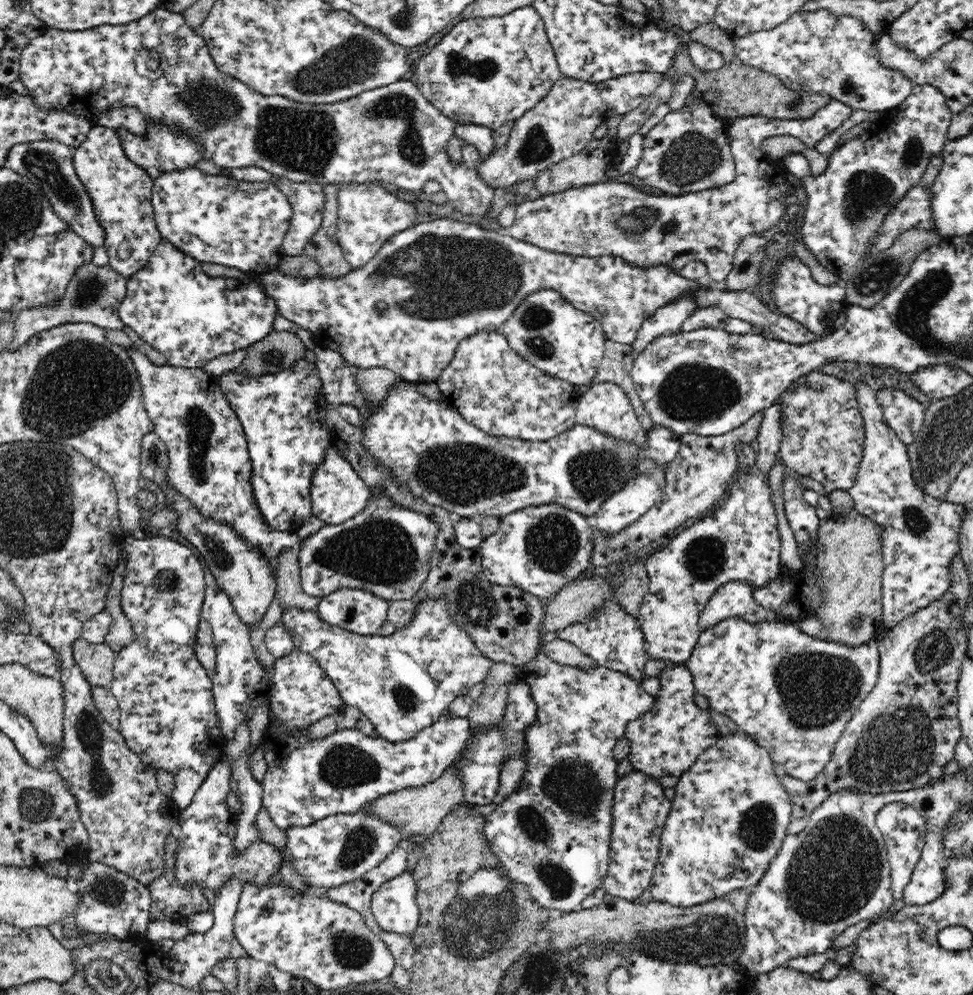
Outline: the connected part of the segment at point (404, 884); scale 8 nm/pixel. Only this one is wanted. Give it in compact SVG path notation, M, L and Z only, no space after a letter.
M411 872L384 882L370 900L371 912L380 929L412 937L420 921L417 888Z

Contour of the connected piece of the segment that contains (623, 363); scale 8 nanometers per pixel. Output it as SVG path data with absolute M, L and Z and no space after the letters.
M606 340L605 351L603 352L601 361L598 363L599 365L594 378L589 383L579 385L579 391L581 394L584 394L592 384L598 384L598 382L612 382L617 384L628 395L639 417L641 426L648 432L655 425L646 412L631 377L633 363L637 356L631 344L622 344L614 342L613 340Z

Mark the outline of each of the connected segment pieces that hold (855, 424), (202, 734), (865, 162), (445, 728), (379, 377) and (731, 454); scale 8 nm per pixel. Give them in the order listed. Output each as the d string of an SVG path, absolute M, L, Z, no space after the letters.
M819 370L796 378L780 396L782 435L784 436L780 443L778 457L787 472L821 482L827 494L833 490L848 491L854 486L863 457L865 429L855 393L856 389L852 382L843 378L839 379L833 374L822 373L822 370Z
M155 535L148 536L145 539L136 539L132 536L126 536L123 542L123 550L127 552L128 559L123 578L123 587L121 588L121 607L124 614L131 622L134 631L134 640L127 644L120 653L117 653L116 659L113 664L114 680L110 682L108 688L112 691L112 694L117 698L119 704L120 718L118 729L120 734L124 737L128 748L136 753L140 760L154 769L164 769L174 775L176 780L176 788L172 792L172 802L180 810L187 808L193 800L194 794L198 791L198 788L205 782L209 776L210 768L220 760L220 756L224 753L225 738L222 735L222 729L220 729L220 721L218 720L218 713L216 713L215 700L212 690L211 674L204 665L198 661L196 653L194 653L194 644L196 644L196 634L198 634L198 623L201 619L201 608L205 599L205 570L199 561L199 558L192 553L192 549L170 539L166 536Z
M914 85L912 94L906 100L893 109L882 111L879 119L872 121L864 134L838 145L830 153L828 166L821 174L811 174L809 162L802 153L783 156L781 160L787 172L798 177L800 186L806 190L807 204L804 206L805 214L800 230L802 241L826 269L842 276L850 274L864 260L867 246L881 228L886 214L910 187L920 182L930 158L940 155L949 140L949 126L953 116L944 99L934 87Z
M515 678L509 683L507 690L507 707L501 718L500 725L494 725L489 729L472 731L472 725L468 717L452 717L446 720L438 720L430 726L422 729L417 735L404 742L390 742L382 737L372 738L362 734L360 730L338 728L336 732L321 739L310 741L308 728L302 728L290 736L276 734L279 732L277 720L273 720L271 710L268 712L268 728L266 728L266 740L270 746L264 750L267 770L263 782L262 807L266 809L275 826L286 830L294 826L312 826L328 816L336 814L354 814L362 811L366 804L370 804L386 794L396 793L405 789L414 789L434 782L442 777L446 768L457 768L458 775L464 783L466 806L484 806L493 803L500 785L500 770L502 762L508 758L520 758L526 756L526 730L536 722L538 707L532 699L530 685L526 679Z
M350 366L356 377L359 389L365 392L365 402L369 408L378 408L386 400L390 388L398 382L404 381L398 375L384 369L374 368L363 370L358 366Z
M762 412L756 413L739 428L721 436L704 437L693 433L680 436L679 451L665 468L666 486L660 500L638 520L617 533L604 535L602 531L594 531L593 553L589 562L595 567L605 567L613 562L620 563L658 536L664 536L670 530L684 524L686 520L705 516L707 512L714 510L726 498L735 480L734 474L739 463L735 453L737 444L751 443L759 436L762 418Z

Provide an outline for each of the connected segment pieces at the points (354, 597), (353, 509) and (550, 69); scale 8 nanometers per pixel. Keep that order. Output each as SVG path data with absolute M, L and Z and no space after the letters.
M340 588L324 596L316 606L322 621L344 630L376 635L387 622L388 601L366 590Z
M331 443L327 446L323 463L314 471L310 492L312 515L325 525L337 525L346 522L346 519L354 518L355 514L364 510L371 495L368 485L354 471L348 459L340 455L340 449Z
M531 6L517 8L502 16L461 20L442 37L430 53L416 62L411 74L424 98L450 120L492 130L504 124L512 124L525 112L532 110L542 98L546 98L553 84L562 78L544 21Z

